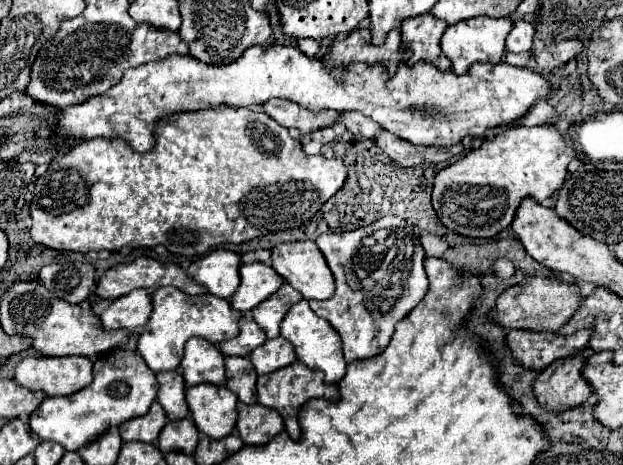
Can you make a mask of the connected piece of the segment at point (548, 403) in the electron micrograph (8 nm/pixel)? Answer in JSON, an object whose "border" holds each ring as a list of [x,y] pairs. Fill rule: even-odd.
{"border":[[[586,352],[564,362],[554,362],[548,370],[542,370],[532,384],[536,400],[548,412],[564,412],[574,406],[582,406],[592,396],[592,390],[584,386],[580,378],[580,362],[584,362]]]}

